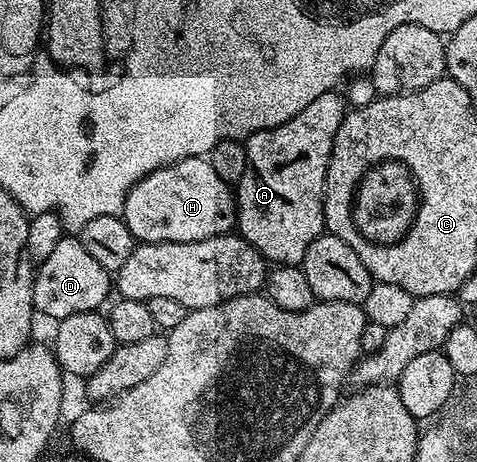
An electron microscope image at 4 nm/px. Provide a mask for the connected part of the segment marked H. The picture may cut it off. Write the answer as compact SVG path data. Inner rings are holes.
M188 157L139 179L139 183L131 187L120 216L127 223L134 242L146 245L191 243L233 233L237 202L234 190L215 175L208 159Z

